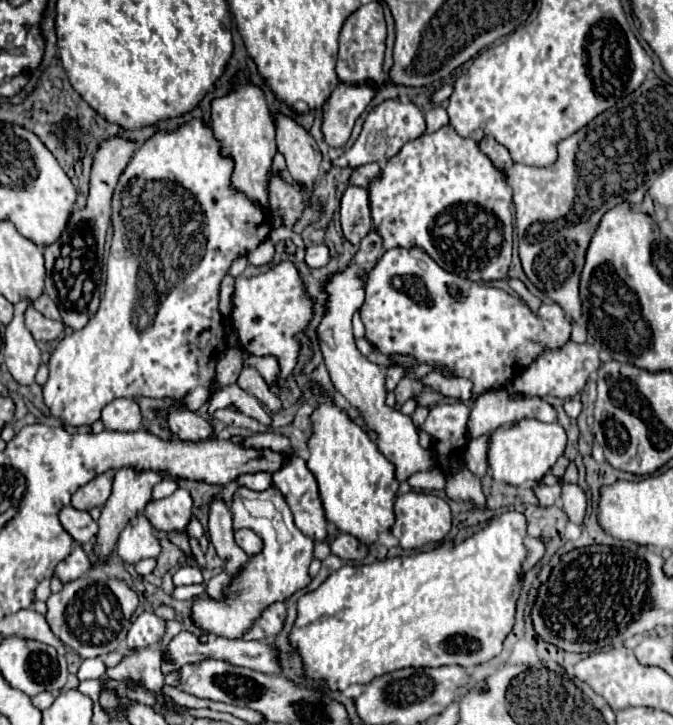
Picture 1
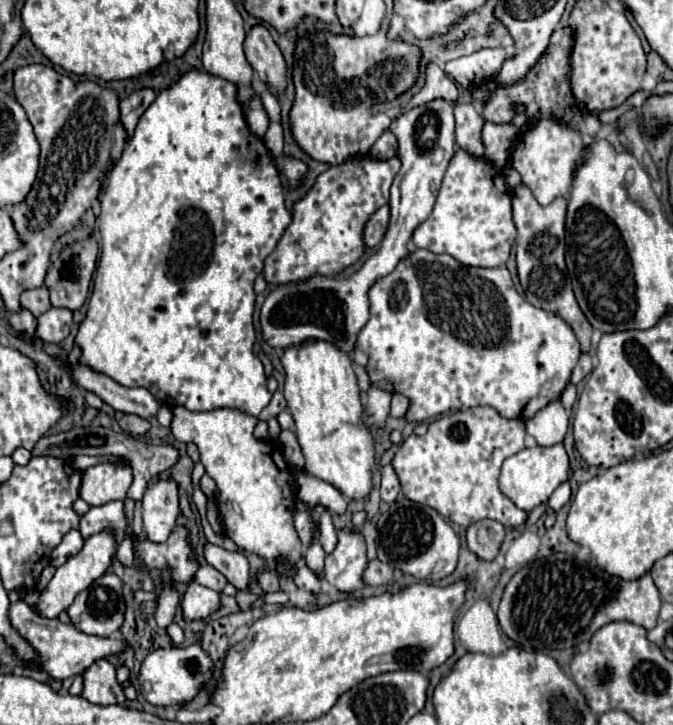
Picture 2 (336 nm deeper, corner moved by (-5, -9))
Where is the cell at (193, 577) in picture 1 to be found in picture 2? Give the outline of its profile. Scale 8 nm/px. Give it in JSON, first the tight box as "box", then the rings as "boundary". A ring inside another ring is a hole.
{"box":[181,581,219,619],"boundary":[[[195,581],[189,583],[189,589],[181,601],[181,609],[183,609],[185,619],[205,619],[217,607],[219,607],[219,593],[217,591],[203,587]]]}

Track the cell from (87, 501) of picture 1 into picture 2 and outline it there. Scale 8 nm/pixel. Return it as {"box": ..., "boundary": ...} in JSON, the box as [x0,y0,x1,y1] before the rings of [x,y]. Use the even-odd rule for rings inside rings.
{"box":[79,465,131,505],"boundary":[[[95,465],[83,473],[83,483],[79,489],[79,497],[89,505],[103,505],[107,501],[125,499],[127,489],[131,485],[131,469],[123,465]]]}

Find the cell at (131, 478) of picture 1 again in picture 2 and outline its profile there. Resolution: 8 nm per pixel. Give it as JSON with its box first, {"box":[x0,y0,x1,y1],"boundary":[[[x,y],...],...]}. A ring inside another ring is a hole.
{"box":[37,529,119,619],"boundary":[[[103,529],[99,535],[89,537],[89,539],[85,541],[83,549],[81,549],[75,557],[71,557],[67,563],[63,563],[63,565],[57,569],[55,577],[51,579],[51,583],[47,585],[47,589],[41,593],[39,605],[37,605],[39,615],[49,617],[49,619],[55,619],[61,611],[65,611],[65,609],[73,603],[73,599],[77,597],[79,591],[87,589],[95,579],[99,579],[101,575],[105,575],[105,571],[113,565],[117,547],[119,547],[119,543],[117,543],[117,539],[115,539],[115,535],[113,535],[111,529]]]}

